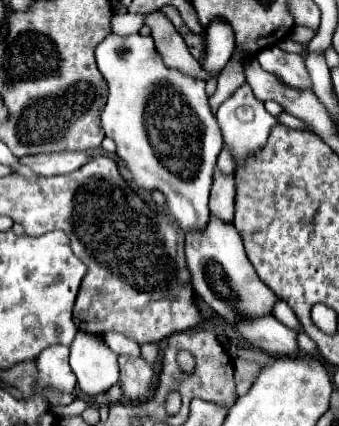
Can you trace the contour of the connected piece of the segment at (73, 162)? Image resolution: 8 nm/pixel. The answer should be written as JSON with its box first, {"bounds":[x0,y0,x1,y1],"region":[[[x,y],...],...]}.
{"bounds":[18,152,88,176],"region":[[[54,152],[54,154],[36,154],[36,156],[18,158],[20,164],[28,164],[40,176],[74,172],[86,160],[88,160],[88,152]]]}

